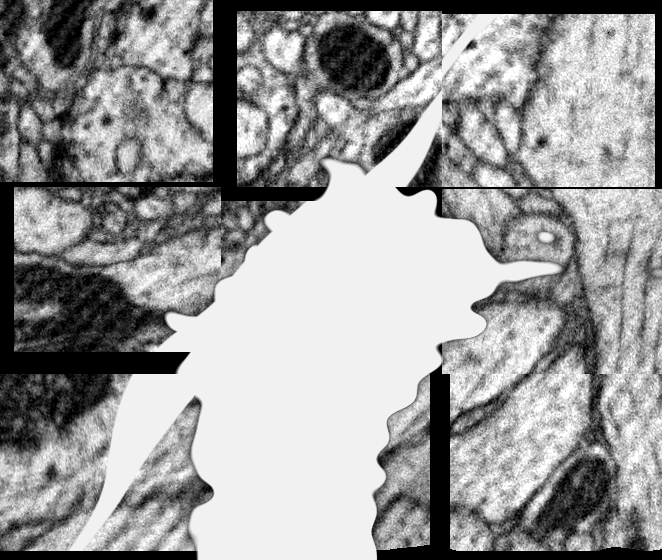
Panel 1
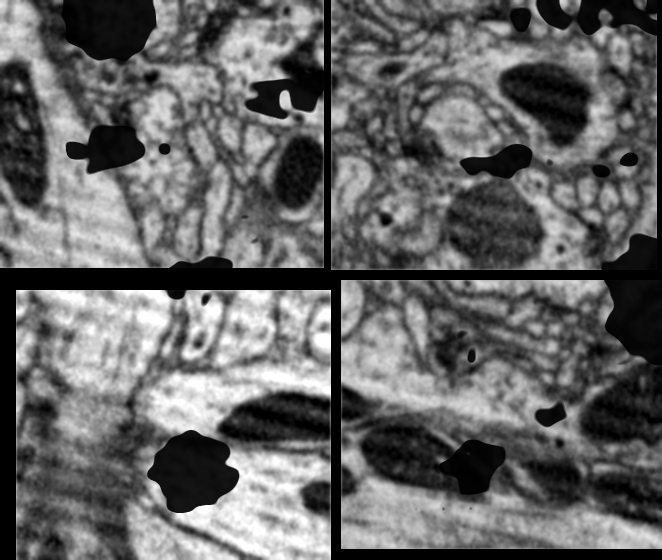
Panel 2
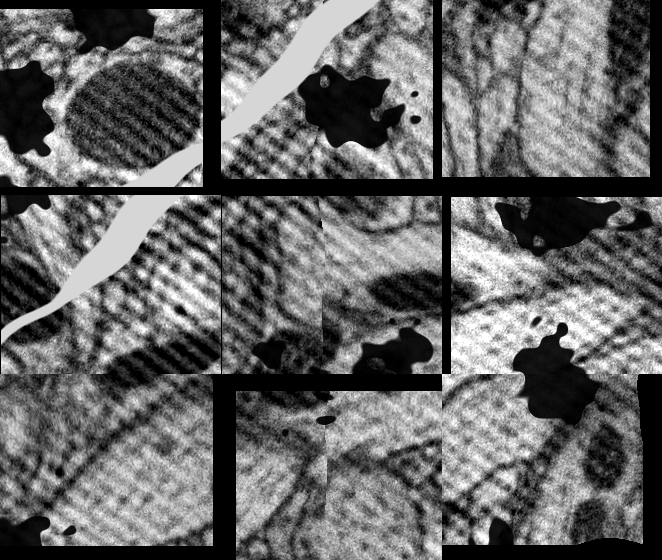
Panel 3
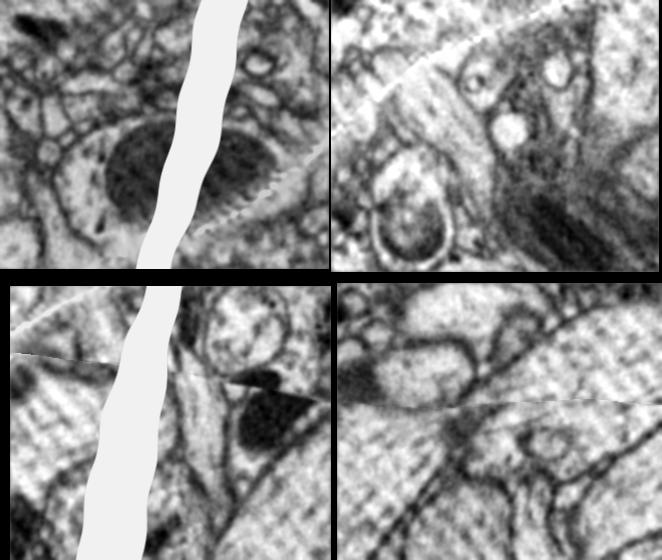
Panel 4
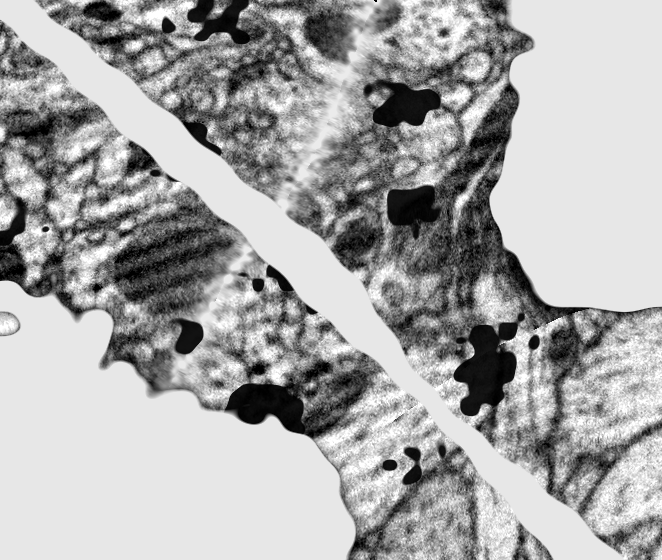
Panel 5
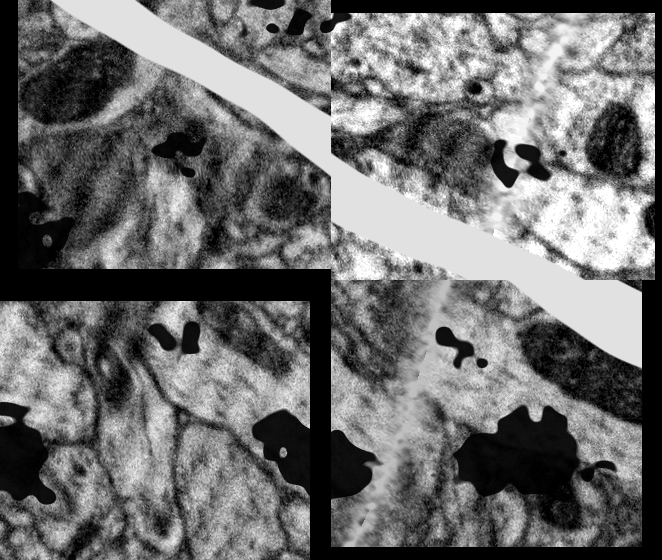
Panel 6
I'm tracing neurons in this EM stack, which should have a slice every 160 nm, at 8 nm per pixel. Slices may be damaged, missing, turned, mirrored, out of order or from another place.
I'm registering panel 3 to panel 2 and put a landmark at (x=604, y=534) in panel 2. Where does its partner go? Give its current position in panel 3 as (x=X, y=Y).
(x=75, y=420)

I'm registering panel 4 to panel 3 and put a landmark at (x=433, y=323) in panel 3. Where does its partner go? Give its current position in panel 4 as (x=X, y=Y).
(x=497, y=370)

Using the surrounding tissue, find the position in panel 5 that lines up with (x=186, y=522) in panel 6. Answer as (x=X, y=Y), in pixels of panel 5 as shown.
(x=469, y=559)

